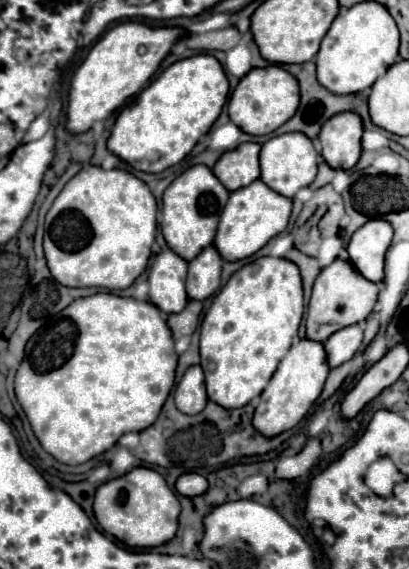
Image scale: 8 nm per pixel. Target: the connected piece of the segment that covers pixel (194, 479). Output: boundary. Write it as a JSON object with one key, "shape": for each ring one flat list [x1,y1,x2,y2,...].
{"shape":[[184,473,176,481,176,491,186,497,202,495,206,489,208,489,208,481,198,473]]}

